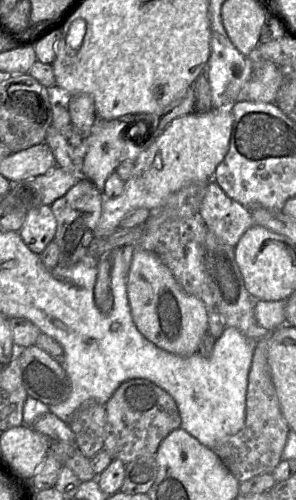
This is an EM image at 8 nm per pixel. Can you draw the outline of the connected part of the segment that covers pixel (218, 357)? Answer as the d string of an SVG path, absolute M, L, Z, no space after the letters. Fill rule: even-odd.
M119 258L110 282L113 295L111 319L117 329L113 331L112 326L107 327L102 315L101 324L95 332L83 333L82 340L78 338L61 343L63 357L60 362L69 379L70 392L62 402L52 406L28 396L23 407L23 424L31 426L38 417L50 411L69 425L71 416L84 402L105 405L123 382L142 378L166 391L177 405L180 427L202 445L213 449L219 440L235 435L244 426L248 375L258 339L249 338L236 328L226 327L216 339L210 357L205 358L198 353L180 357L166 352L137 330L130 312L126 283L124 262Z

